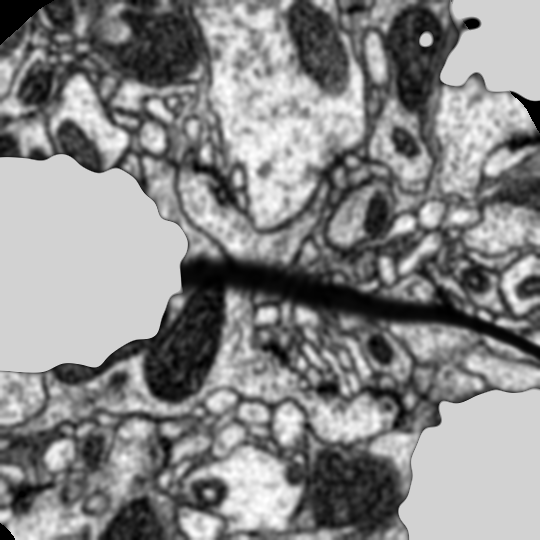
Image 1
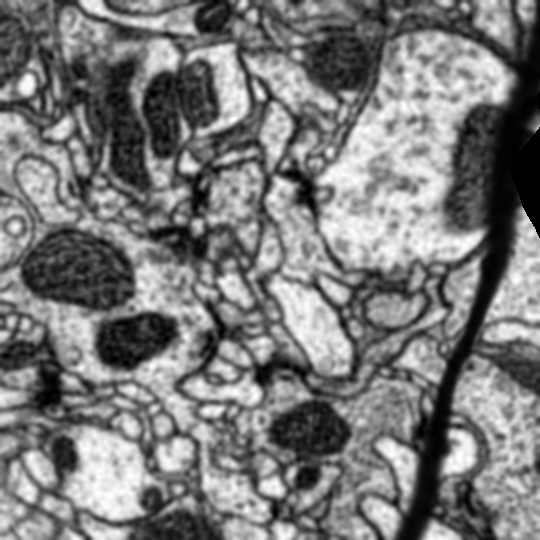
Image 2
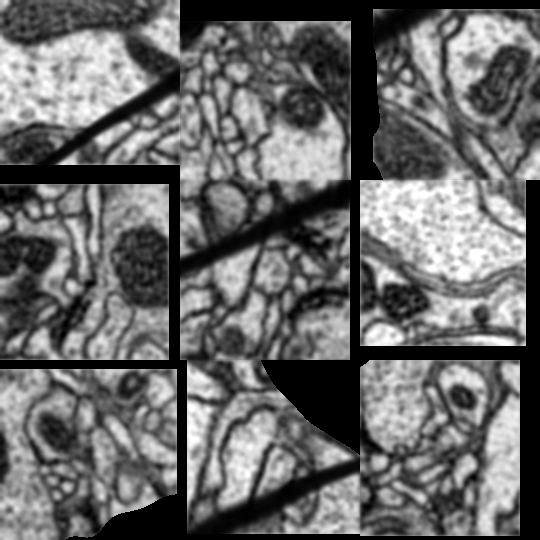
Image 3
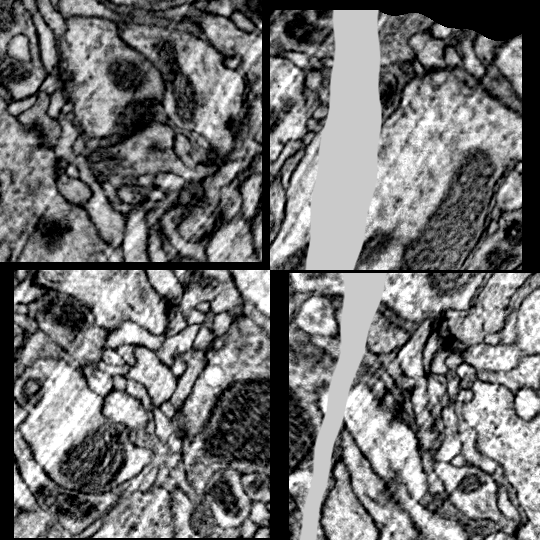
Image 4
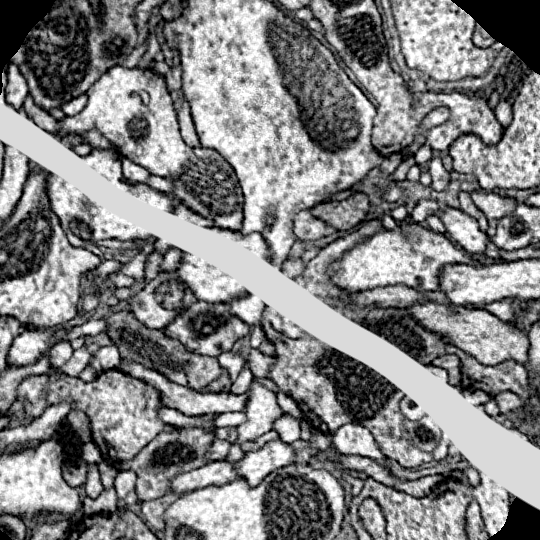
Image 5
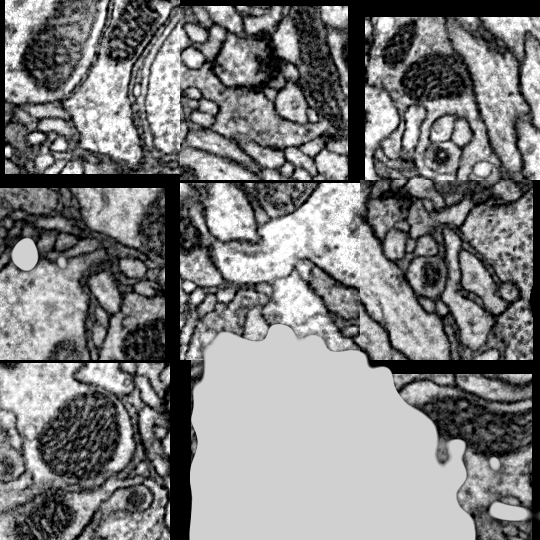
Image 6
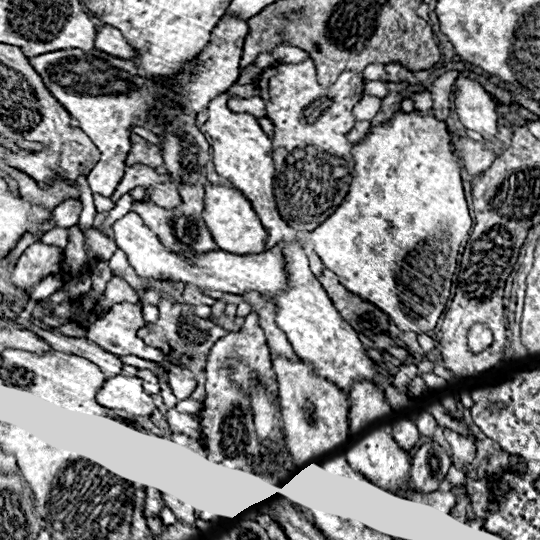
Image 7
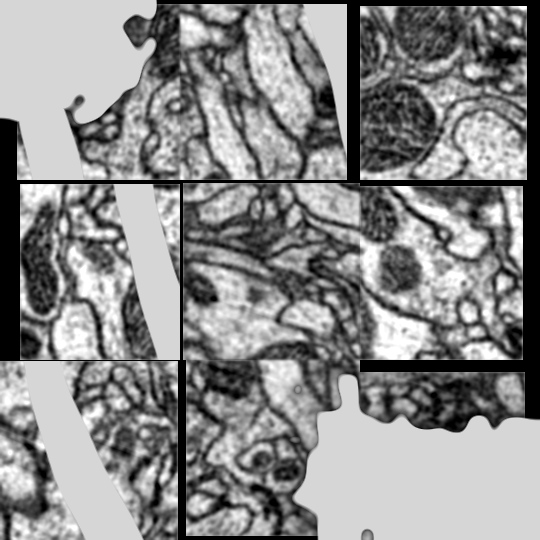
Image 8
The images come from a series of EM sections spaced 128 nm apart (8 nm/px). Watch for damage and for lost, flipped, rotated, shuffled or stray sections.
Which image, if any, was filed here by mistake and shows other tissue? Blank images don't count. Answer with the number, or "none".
none

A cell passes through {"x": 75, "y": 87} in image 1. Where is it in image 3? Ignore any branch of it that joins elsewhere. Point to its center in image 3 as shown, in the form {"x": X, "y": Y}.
{"x": 484, "y": 67}

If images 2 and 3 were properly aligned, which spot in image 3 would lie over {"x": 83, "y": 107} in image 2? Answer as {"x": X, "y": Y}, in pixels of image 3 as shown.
{"x": 6, "y": 348}

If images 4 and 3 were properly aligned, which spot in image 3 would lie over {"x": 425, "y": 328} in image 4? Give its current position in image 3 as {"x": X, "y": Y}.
{"x": 374, "y": 529}

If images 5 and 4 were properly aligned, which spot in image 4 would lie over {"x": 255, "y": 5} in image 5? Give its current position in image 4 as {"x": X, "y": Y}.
{"x": 478, "y": 156}

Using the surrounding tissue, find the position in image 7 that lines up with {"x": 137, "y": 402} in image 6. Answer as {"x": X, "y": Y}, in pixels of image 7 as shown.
{"x": 168, "y": 431}

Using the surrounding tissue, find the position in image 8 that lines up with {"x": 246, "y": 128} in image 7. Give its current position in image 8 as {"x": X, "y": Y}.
{"x": 101, "y": 252}

